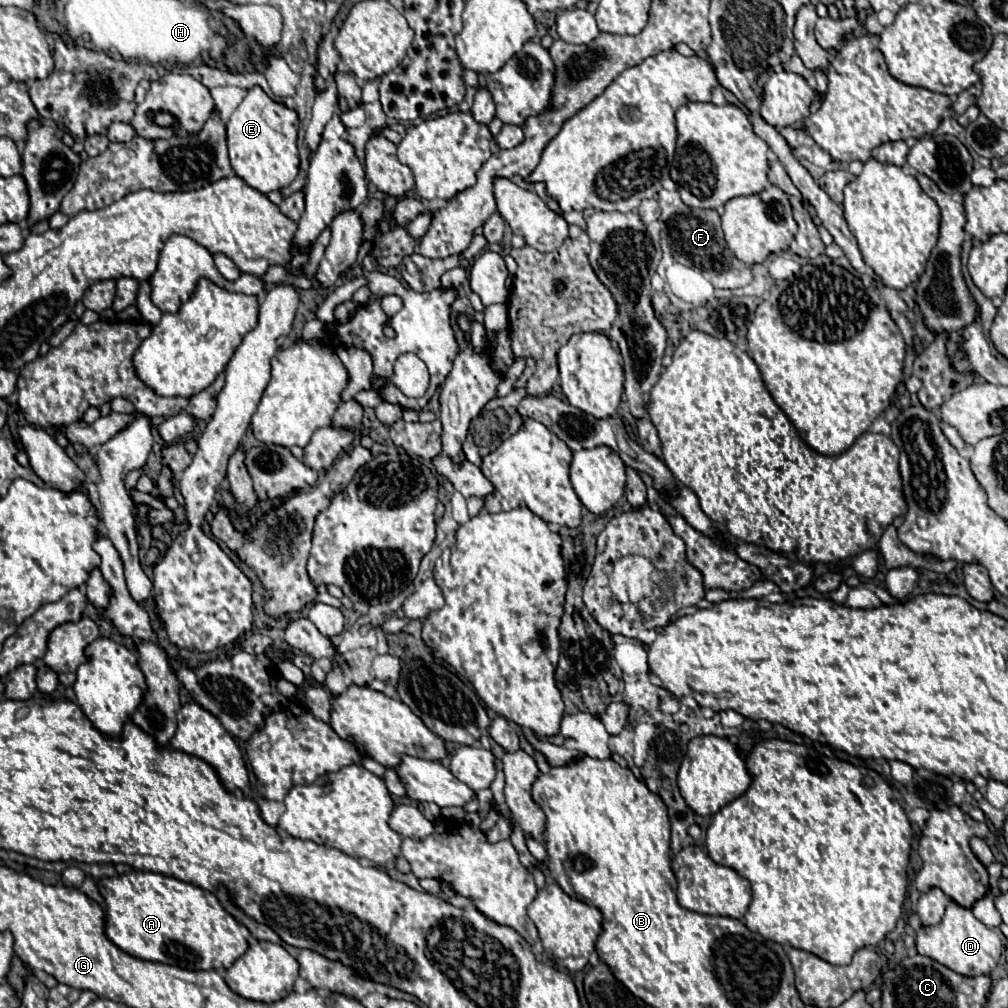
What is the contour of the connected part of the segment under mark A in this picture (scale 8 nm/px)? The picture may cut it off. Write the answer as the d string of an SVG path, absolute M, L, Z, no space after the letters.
M128 872L118 878L100 880L98 888L106 902L106 934L130 956L186 970L218 970L224 974L248 950L248 940L252 936L250 930L222 908L216 894L206 892L196 884L158 872Z

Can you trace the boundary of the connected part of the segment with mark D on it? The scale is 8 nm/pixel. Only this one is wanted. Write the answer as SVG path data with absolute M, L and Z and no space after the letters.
M950 902L944 914L944 920L936 926L936 928L920 928L916 932L916 948L918 954L928 956L940 964L944 964L946 968L962 974L962 976L984 976L990 974L998 960L1000 954L1004 950L1000 936L990 930L988 926L984 926L968 908L958 906L956 902Z

